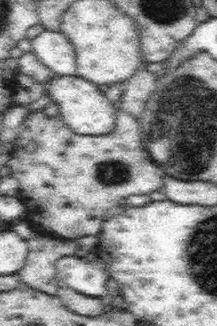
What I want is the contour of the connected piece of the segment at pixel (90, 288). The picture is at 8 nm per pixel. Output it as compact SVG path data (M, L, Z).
M64 255L55 264L57 280L65 287L71 287L88 297L108 300L106 283L111 278L105 265L94 255L89 258Z

